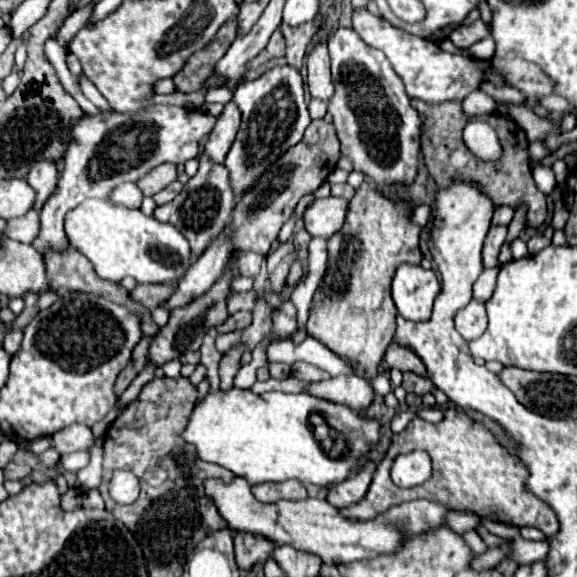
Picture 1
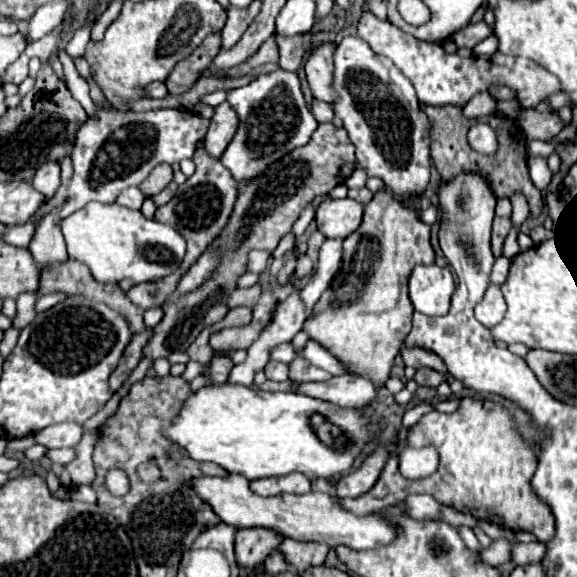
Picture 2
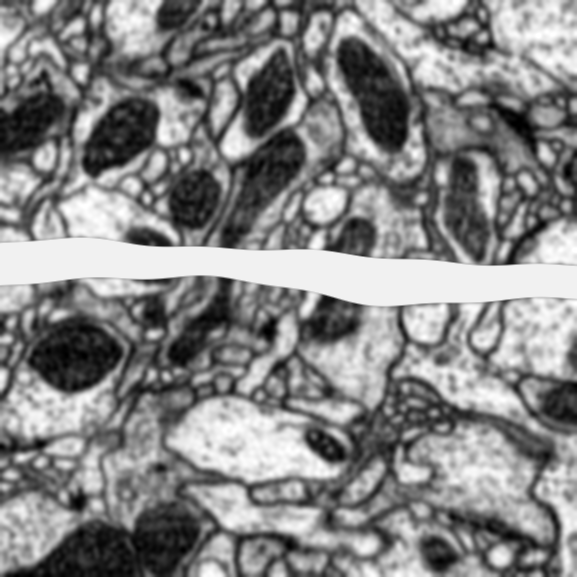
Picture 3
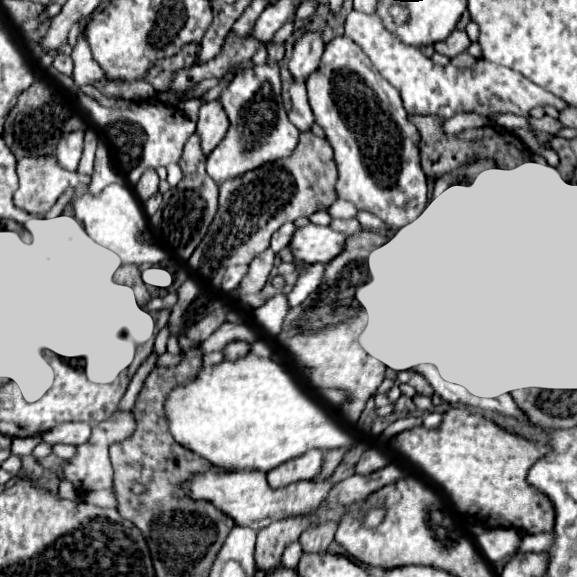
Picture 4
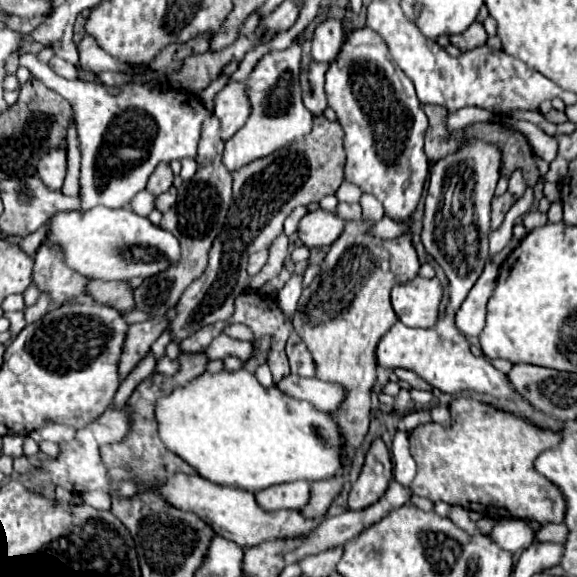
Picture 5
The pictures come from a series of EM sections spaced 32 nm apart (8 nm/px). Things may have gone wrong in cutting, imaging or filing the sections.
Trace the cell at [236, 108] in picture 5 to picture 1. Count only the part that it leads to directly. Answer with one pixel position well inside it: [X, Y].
[223, 136]

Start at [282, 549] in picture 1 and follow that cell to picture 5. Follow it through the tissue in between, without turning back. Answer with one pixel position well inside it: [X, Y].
[320, 565]

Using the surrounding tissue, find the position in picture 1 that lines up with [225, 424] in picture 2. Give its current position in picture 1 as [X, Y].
[230, 425]

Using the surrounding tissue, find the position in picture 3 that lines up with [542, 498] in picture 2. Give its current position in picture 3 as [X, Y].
[541, 506]

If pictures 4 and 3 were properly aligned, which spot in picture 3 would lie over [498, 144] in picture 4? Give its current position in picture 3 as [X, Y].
[503, 128]

